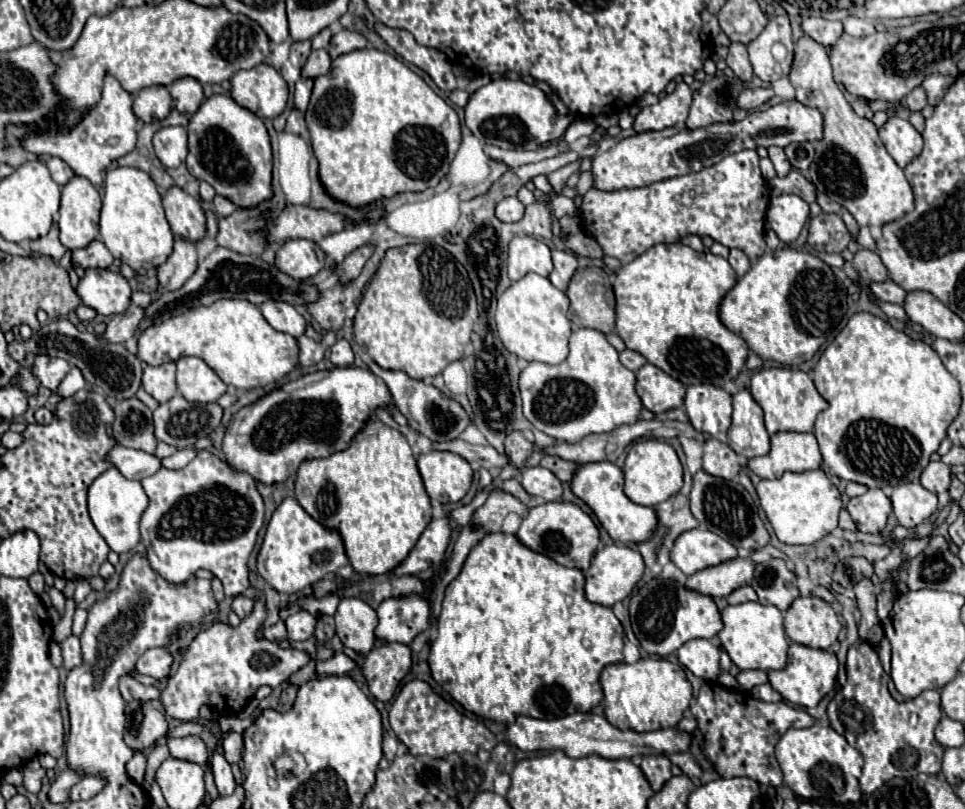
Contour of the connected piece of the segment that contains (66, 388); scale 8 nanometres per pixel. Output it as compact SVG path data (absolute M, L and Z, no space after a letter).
M71 368L69 374L63 378L63 382L59 384L59 396L61 398L67 398L67 396L73 396L77 390L85 388L85 380L79 372L79 368Z

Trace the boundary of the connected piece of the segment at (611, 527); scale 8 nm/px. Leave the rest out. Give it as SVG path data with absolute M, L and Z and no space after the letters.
M587 462L587 464L577 464L577 470L571 478L571 492L581 498L597 516L599 524L607 530L607 534L615 542L631 544L631 542L643 542L647 540L655 526L657 526L657 514L653 508L633 504L625 492L623 492L623 472L617 468L613 462Z

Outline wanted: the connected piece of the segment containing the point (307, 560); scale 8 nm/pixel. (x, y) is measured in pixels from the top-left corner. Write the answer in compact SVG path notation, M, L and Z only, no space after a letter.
M285 498L271 516L265 532L263 546L257 556L259 574L281 594L297 594L319 582L325 576L335 574L339 568L347 566L349 558L345 554L343 538L337 530L329 530L317 520L313 520L295 498Z

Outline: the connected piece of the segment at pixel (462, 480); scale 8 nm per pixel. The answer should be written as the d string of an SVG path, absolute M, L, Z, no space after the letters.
M431 452L417 460L421 478L425 478L425 490L431 500L441 504L459 502L473 480L473 470L465 458L453 452Z

